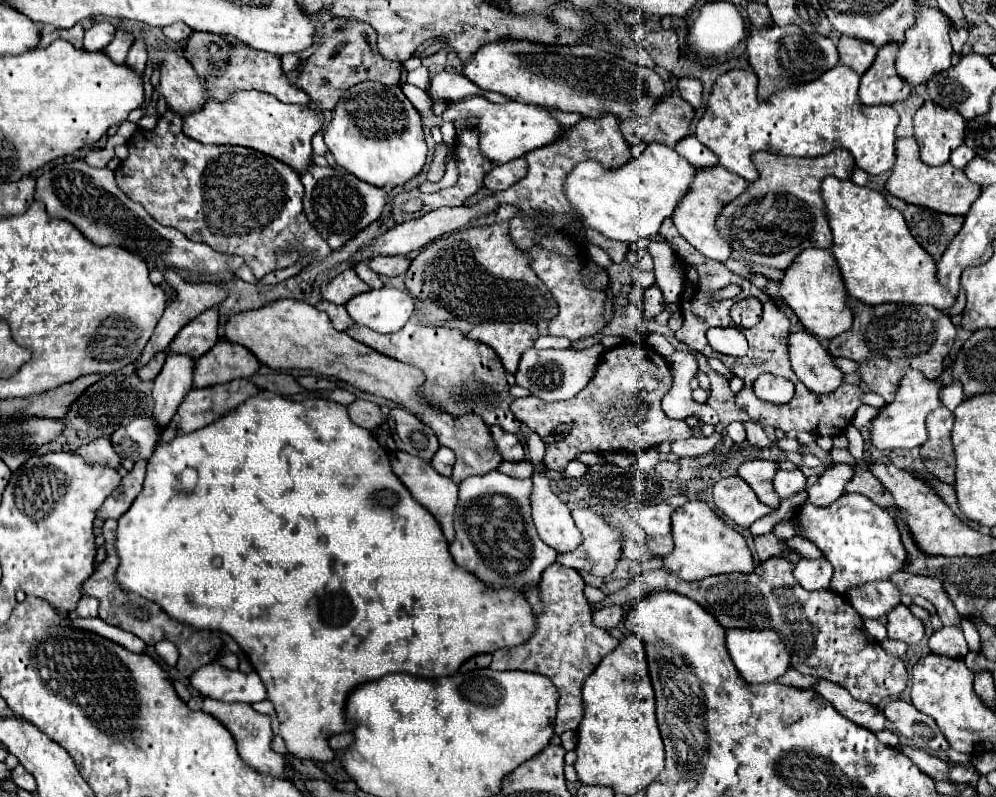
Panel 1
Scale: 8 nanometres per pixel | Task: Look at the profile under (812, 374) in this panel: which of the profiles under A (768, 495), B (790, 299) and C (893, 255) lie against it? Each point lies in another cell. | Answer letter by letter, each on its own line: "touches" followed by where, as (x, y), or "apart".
A: apart
B: touches (809, 332)
C: apart

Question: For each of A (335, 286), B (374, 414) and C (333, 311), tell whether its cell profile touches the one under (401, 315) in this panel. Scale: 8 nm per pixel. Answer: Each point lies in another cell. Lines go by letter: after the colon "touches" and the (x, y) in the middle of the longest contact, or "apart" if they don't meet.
A: touches (355, 295)
B: apart
C: touches (349, 314)

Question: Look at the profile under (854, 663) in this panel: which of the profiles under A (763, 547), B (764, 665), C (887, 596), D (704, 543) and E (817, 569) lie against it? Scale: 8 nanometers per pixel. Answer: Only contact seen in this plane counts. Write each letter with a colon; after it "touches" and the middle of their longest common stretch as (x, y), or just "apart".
A: touches (779, 556)
B: touches (769, 630)
C: touches (853, 607)
D: touches (705, 577)
E: touches (800, 584)

